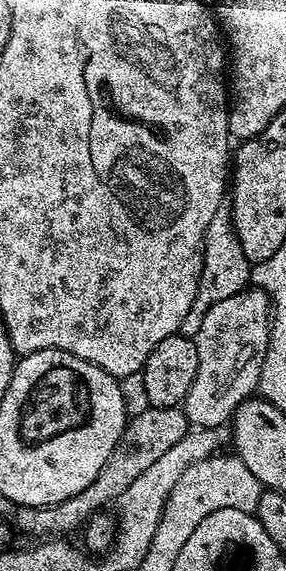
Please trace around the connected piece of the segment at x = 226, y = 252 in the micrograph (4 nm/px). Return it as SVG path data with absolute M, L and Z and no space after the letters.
M221 209L209 221L209 229L205 229L203 238L203 276L197 289L197 297L185 313L181 331L184 335L194 337L201 329L201 317L209 313L217 301L225 301L225 297L233 297L233 293L244 290L251 283L252 264L245 257L245 249L241 249L241 243L235 232L235 227L231 224L231 212L227 209Z

